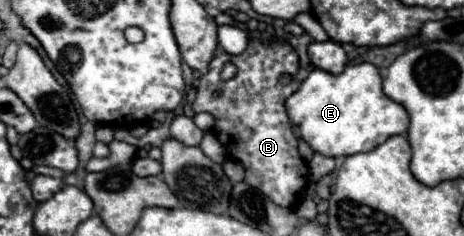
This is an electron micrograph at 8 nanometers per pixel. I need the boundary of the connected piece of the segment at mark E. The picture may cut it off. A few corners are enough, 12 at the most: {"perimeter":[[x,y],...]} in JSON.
{"perimeter":[[372,63],[314,69],[286,99],[312,151],[368,153],[408,129]]}

